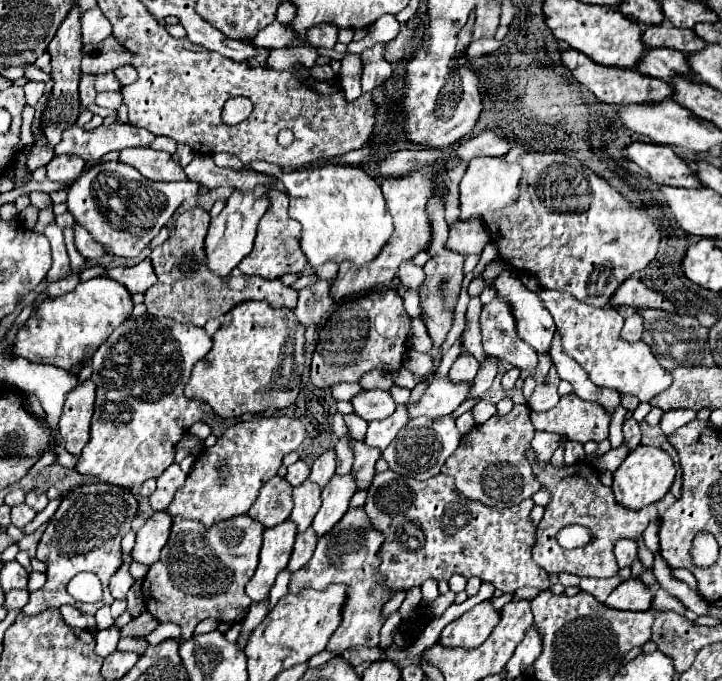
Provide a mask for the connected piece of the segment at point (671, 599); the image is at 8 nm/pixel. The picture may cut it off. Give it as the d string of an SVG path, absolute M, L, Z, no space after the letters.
M660 588L652 599L652 611L654 611L654 613L656 613L656 611L676 611L676 613L684 615L686 607L680 603L678 597L674 597L672 593L668 593L668 591Z

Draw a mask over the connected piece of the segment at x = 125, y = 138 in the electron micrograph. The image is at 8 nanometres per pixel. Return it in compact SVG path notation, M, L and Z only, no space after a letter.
M112 123L108 127L98 127L94 131L86 131L78 125L72 125L64 131L64 137L54 147L56 155L80 155L84 161L100 159L108 151L122 151L126 147L150 147L154 135L146 129L138 129L134 125Z

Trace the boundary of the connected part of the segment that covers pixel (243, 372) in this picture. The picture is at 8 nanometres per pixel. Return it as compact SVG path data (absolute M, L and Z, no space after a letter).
M244 301L244 303L236 305L234 309L230 309L228 315L222 317L222 327L214 333L212 339L214 339L214 345L212 345L210 353L194 365L190 381L184 387L184 395L188 399L200 399L200 401L208 403L212 407L212 411L220 417L242 417L244 413L264 413L266 409L284 409L284 407L288 407L296 401L298 391L300 391L300 375L302 375L302 369L304 369L304 327L294 321L294 315L292 315L290 309L272 309L266 301Z

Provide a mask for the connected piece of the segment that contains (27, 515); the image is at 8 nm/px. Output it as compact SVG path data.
M24 503L16 505L16 507L12 507L12 525L22 529L34 519L34 515L36 515L36 511L32 511L32 507L28 507Z

